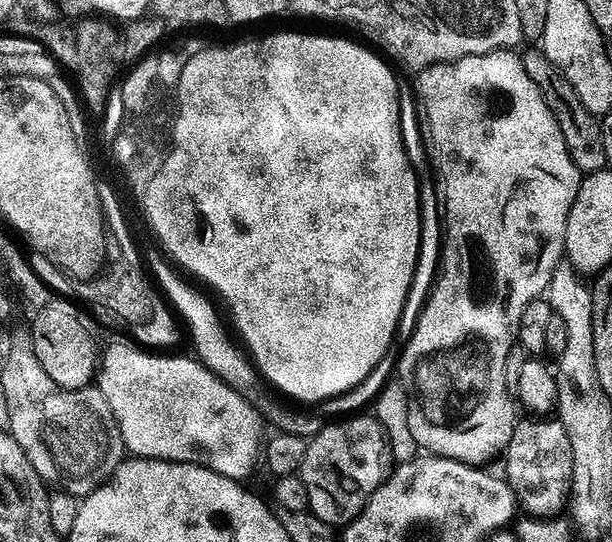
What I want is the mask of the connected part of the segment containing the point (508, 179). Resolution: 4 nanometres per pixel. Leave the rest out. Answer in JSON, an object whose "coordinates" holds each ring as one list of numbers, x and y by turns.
{"coordinates":[[502,49,488,51,482,55,465,55,456,62,422,67,416,75,415,95,423,108,423,123,427,128,427,151,431,156,431,167,435,172,436,182,439,184,439,195,443,200,443,246,439,256,439,270,435,276,437,284,434,285,433,292,430,293,429,300,426,301,425,308,413,327,413,336,406,341,405,348,401,351,397,375,409,398,407,422,418,448,434,457,481,465,484,464,484,459,491,458,496,451,502,452,508,448,513,429,517,425,519,412,513,408,515,399,504,377,508,354,517,343,517,330,523,317,523,309,527,309,533,299,542,298,548,292,551,273,555,273,555,265,562,262,565,253,567,213,571,213,571,205,575,201,575,193,579,193,583,173,575,165,575,161,571,161,567,141,563,141,563,133,559,129,559,121,551,113,535,81,527,77,527,69,523,69,523,61,516,50]]}

